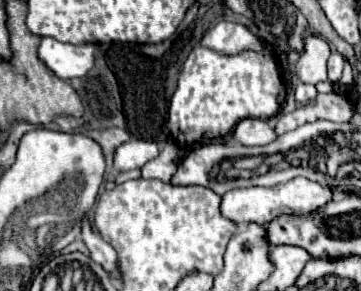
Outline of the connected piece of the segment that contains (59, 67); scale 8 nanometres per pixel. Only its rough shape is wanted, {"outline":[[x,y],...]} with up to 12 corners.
{"outline":[[42,38],[38,56],[58,78],[94,66],[94,44]]}

